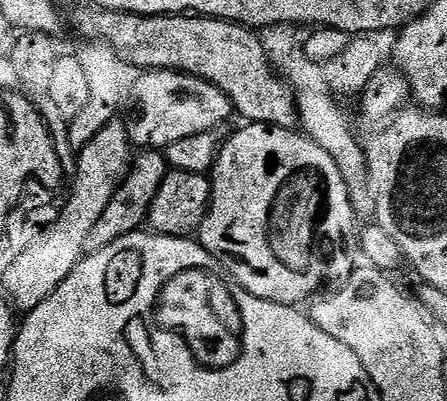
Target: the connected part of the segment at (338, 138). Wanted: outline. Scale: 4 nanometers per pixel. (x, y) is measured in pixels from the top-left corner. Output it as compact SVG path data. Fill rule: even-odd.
M299 93L298 123L303 134L322 149L326 149L326 153L330 153L330 157L334 157L334 161L338 165L338 173L342 173L342 181L346 181L348 196L357 216L372 217L376 214L376 198L372 192L368 158L364 152L365 144L356 140L356 135L352 132L351 121L344 116L343 109L336 103L339 102L333 97L323 98L320 94Z

